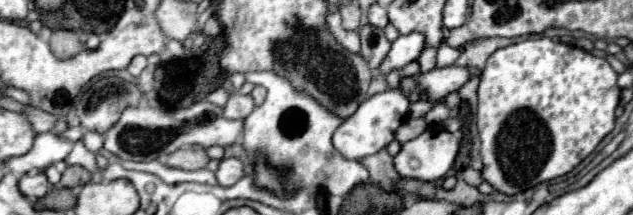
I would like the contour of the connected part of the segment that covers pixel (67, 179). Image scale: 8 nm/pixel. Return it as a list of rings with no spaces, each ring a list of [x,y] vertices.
[[[67,166],[67,170],[63,172],[59,184],[65,186],[65,188],[75,188],[75,186],[87,184],[89,180],[91,180],[91,174],[85,168],[81,168],[81,166]]]

